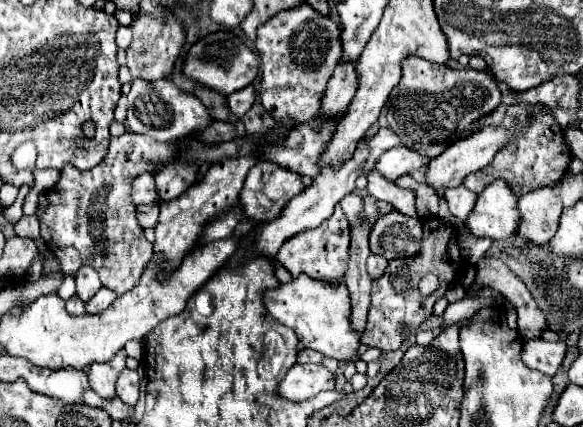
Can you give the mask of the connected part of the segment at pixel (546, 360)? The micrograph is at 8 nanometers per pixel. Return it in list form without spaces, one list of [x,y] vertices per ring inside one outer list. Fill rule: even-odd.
[[[547,340],[525,342],[523,362],[527,362],[527,366],[531,366],[533,370],[539,370],[545,376],[553,378],[565,358],[565,352],[567,352],[565,342],[547,342]]]

